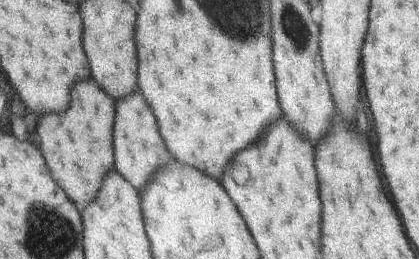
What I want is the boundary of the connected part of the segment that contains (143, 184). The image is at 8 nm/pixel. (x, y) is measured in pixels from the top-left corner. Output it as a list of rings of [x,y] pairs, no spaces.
[[[136,90],[130,99],[118,101],[118,113],[115,121],[115,171],[119,172],[139,193],[146,191],[155,179],[155,175],[173,161],[167,145],[159,133],[158,121],[144,100],[141,92]]]

